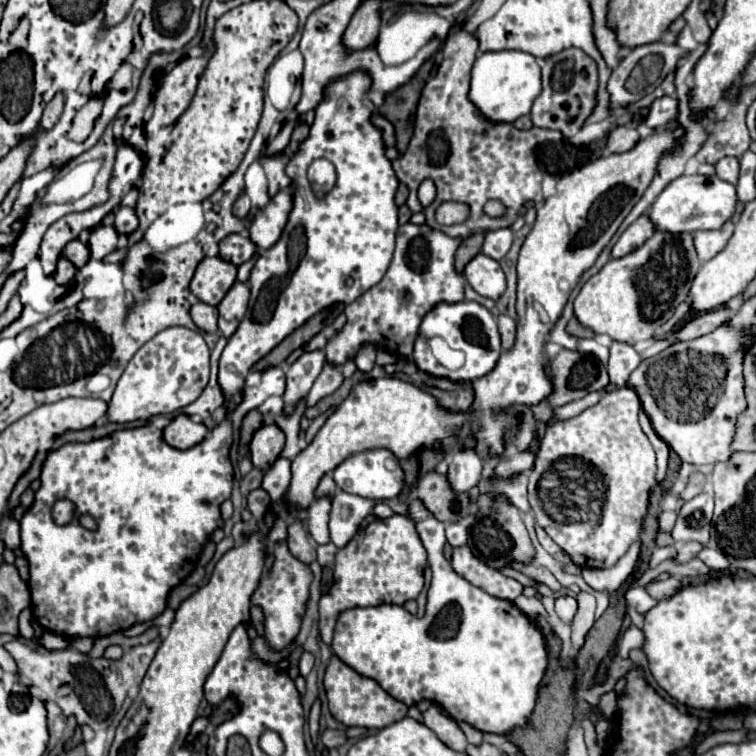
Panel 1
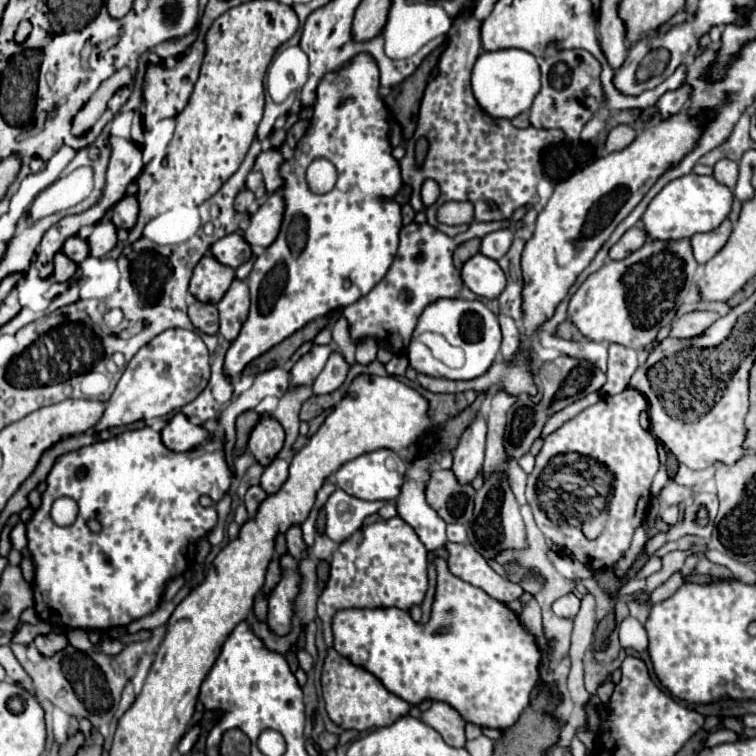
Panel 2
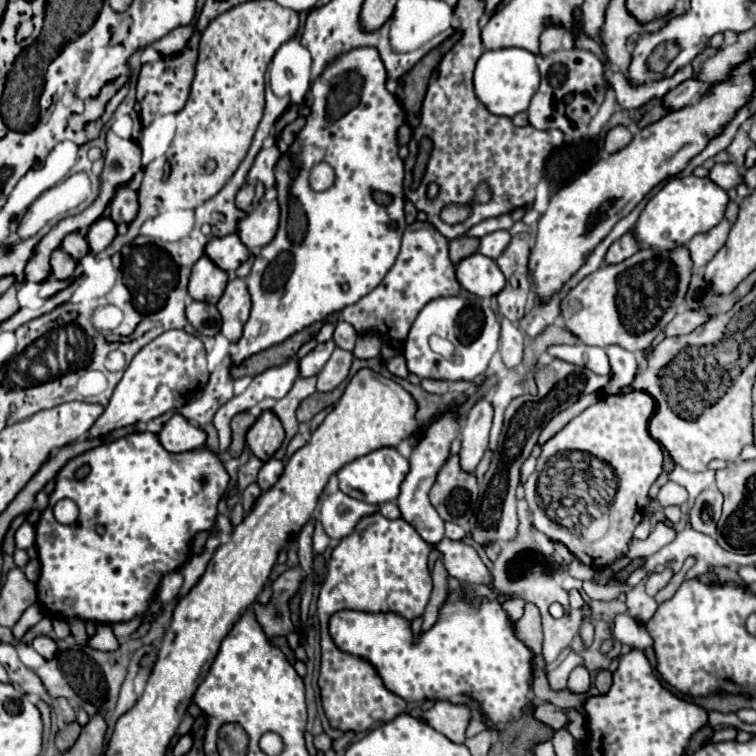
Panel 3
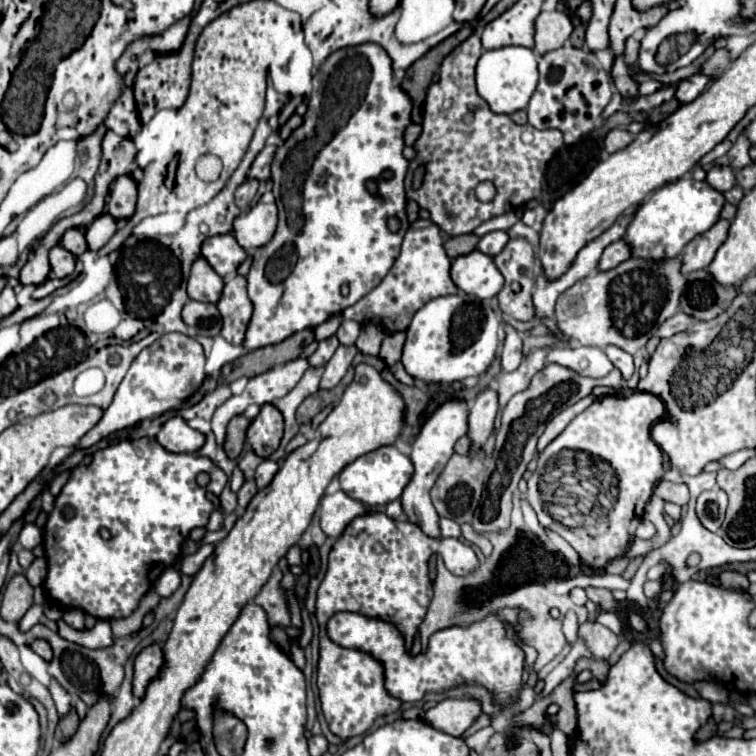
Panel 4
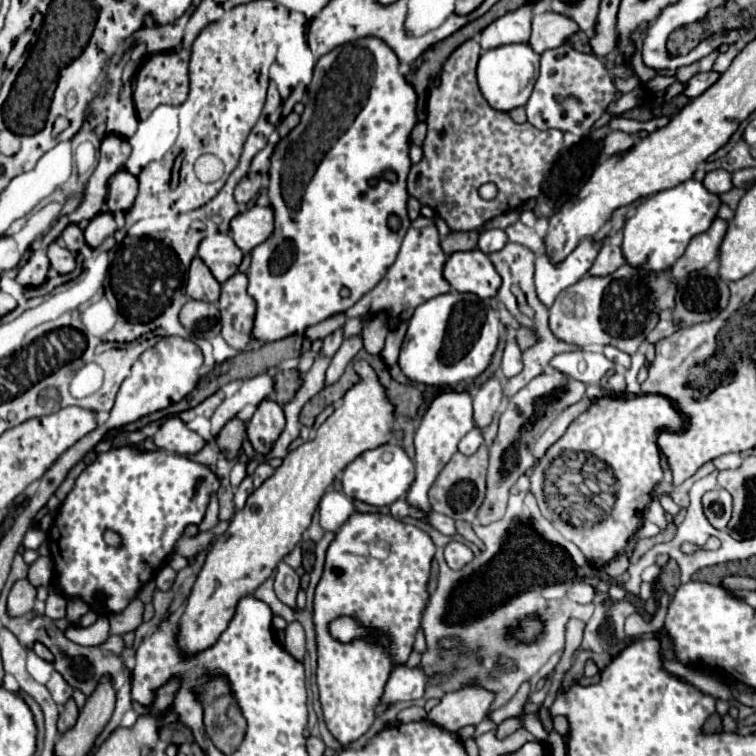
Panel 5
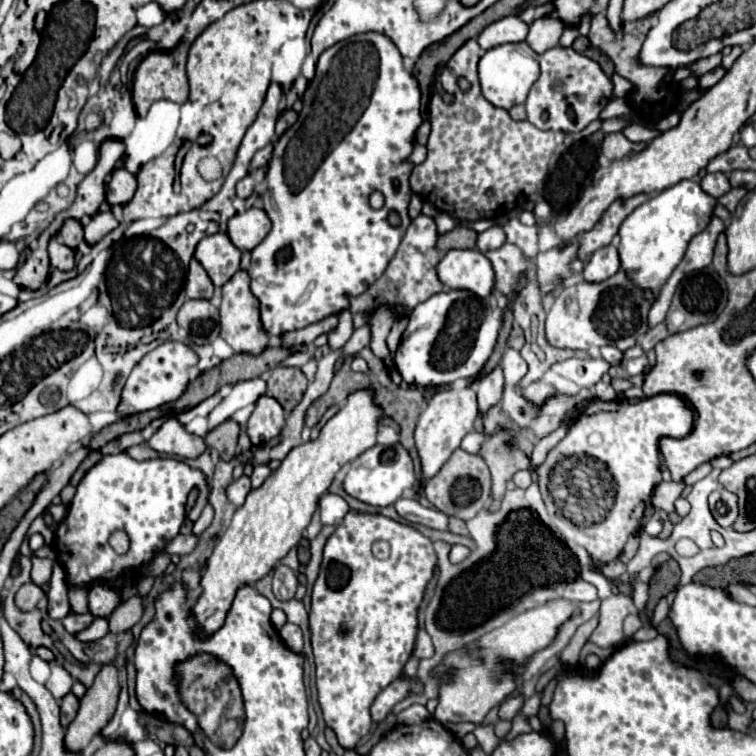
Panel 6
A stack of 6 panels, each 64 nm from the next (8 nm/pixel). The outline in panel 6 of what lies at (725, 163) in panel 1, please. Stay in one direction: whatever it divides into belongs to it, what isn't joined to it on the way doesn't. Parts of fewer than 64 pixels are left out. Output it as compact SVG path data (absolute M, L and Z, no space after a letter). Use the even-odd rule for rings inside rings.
M714 172L714 174L706 174L702 178L702 190L708 192L710 196L714 198L720 198L722 194L726 194L730 190L730 182L728 182L728 176L722 174L722 172Z

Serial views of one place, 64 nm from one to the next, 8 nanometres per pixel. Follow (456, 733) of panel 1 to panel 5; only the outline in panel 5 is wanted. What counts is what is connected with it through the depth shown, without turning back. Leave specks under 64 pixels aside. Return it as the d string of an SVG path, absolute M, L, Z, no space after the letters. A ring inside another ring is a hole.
M478 686L462 688L458 692L446 694L428 712L428 720L432 724L456 734L464 726L480 724L490 710L492 698L494 696L488 690L482 690Z

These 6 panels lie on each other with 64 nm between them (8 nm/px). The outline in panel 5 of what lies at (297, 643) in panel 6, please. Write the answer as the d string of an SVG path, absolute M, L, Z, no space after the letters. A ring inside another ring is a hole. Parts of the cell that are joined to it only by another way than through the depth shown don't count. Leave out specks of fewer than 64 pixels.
M292 622L286 628L286 640L284 640L284 648L290 656L294 656L298 662L304 660L306 654L306 646L304 646L304 628L300 622Z

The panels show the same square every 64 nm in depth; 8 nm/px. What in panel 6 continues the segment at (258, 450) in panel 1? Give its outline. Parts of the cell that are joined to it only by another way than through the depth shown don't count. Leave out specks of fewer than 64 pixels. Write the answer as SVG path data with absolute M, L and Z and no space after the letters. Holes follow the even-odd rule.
M262 396L256 402L256 410L252 412L246 424L246 433L254 446L262 446L276 438L284 428L284 410L282 406L270 398Z

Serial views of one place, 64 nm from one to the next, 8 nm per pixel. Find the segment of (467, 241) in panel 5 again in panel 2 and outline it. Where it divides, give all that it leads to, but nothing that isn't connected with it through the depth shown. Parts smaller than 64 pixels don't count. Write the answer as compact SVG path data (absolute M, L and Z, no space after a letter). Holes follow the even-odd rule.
M472 238L472 240L464 242L464 244L460 244L460 246L456 248L456 252L454 252L454 266L456 266L456 268L462 268L466 260L470 260L474 254L478 254L480 242L482 242L480 238Z

